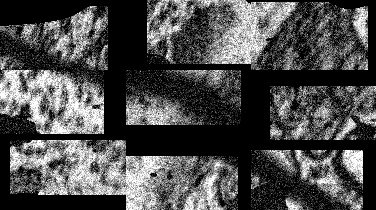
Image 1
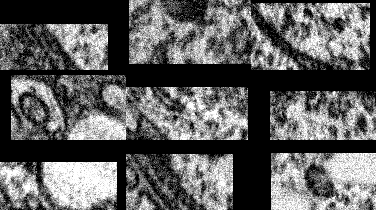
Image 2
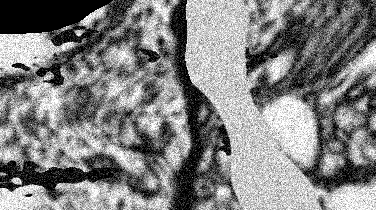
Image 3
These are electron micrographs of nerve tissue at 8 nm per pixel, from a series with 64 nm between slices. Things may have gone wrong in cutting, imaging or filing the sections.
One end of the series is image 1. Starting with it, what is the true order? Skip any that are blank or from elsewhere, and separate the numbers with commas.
1, 2, 3

